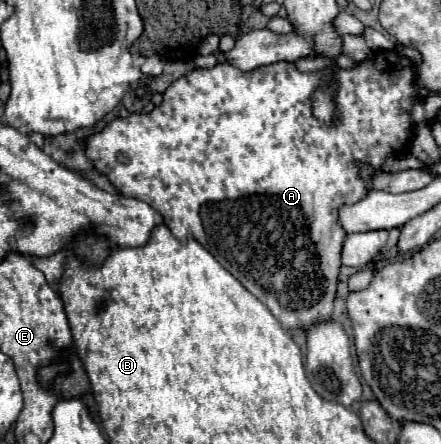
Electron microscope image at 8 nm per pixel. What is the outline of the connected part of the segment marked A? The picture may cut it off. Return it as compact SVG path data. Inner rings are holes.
M376 52L368 62L358 64L354 70L340 70L336 74L338 84L338 96L336 96L336 108L338 108L338 120L334 126L326 126L324 122L316 120L312 116L312 104L310 94L322 86L322 72L304 74L294 68L290 62L276 62L272 66L262 66L248 72L242 72L240 68L232 64L216 64L208 70L192 70L186 76L178 78L168 86L164 92L164 102L154 108L150 114L132 114L128 118L116 118L112 120L100 134L90 136L86 144L86 156L96 164L100 172L108 176L108 180L124 194L142 202L148 202L152 208L160 210L164 218L168 218L168 228L176 238L192 236L198 240L248 292L252 292L260 302L268 306L268 310L280 320L280 324L290 328L302 328L308 330L314 324L328 322L334 310L334 296L336 296L336 284L338 284L338 270L340 270L340 252L342 242L346 238L340 222L338 222L338 208L342 204L356 204L364 194L368 192L366 182L358 176L356 162L370 162L372 166L382 166L388 156L400 156L408 154L410 142L414 136L412 130L412 118L410 110L416 104L416 92L414 92L414 80L416 80L416 68L410 58L402 58L398 52ZM118 154L126 154L128 162L118 162Z

